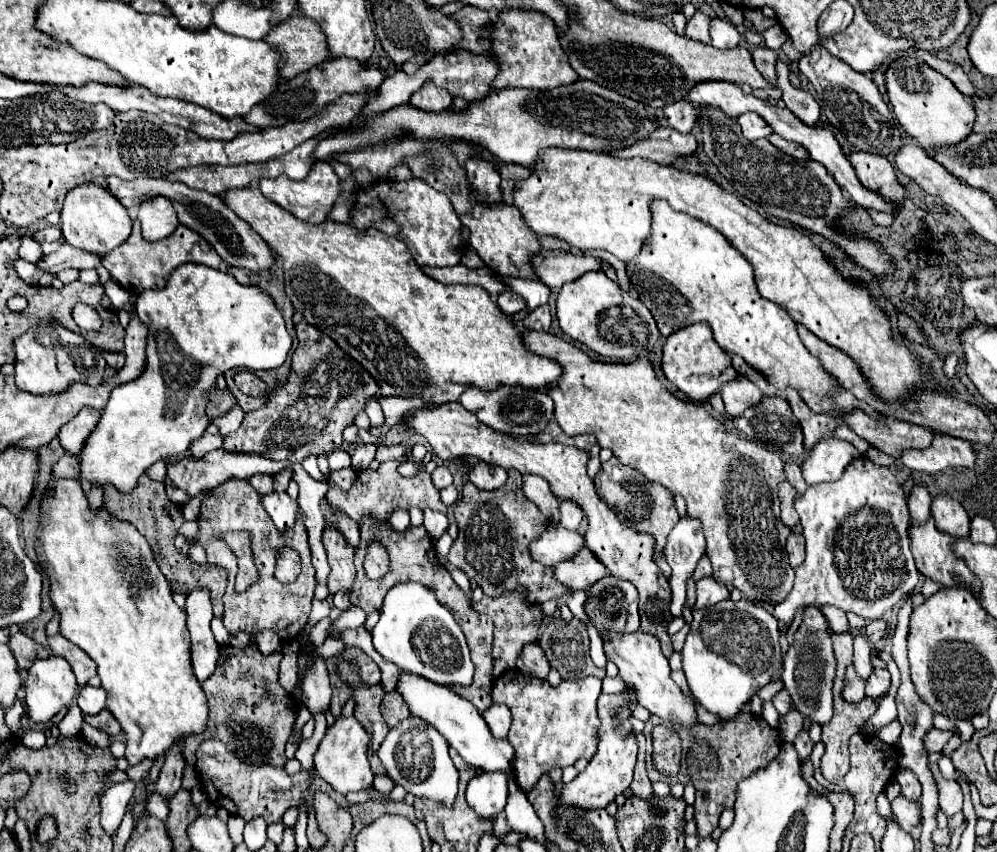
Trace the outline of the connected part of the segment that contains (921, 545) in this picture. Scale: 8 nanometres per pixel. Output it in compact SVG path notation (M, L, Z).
M929 518L927 522L915 522L913 520L911 528L909 528L909 538L911 538L911 552L913 552L913 558L915 558L915 564L917 564L917 568L919 568L919 572L923 576L939 582L943 588L953 588L953 586L961 586L959 582L953 580L953 574L959 574L965 582L971 584L971 590L975 594L979 592L979 580L971 574L967 564L953 554L953 538L943 534L943 532L939 532L935 528L933 518Z

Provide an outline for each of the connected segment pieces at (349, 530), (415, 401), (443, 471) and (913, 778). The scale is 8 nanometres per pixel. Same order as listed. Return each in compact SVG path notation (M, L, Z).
M333 510L333 514L337 516L337 527L345 536L345 540L353 546L353 548L357 548L359 546L359 526L355 524L355 522L351 522L351 520L347 520L347 516L343 516L343 512L337 512L337 510Z
M391 396L391 398L381 398L379 404L383 406L383 414L385 414L385 426L391 430L397 420L401 420L403 412L417 406L421 408L423 406L423 400L421 398L401 398L401 396Z
M437 466L433 472L431 472L431 478L433 478L433 484L441 490L441 488L445 488L445 486L449 486L451 482L453 482L453 478L451 478L451 472L447 470L447 466Z
M908 768L902 769L897 774L897 782L903 788L903 796L911 801L918 801L922 795L922 786L917 776Z

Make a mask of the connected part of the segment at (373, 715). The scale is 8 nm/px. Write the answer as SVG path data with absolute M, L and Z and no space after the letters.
M349 660L337 664L339 668L339 676L349 684L349 688L353 690L353 700L355 700L355 718L361 722L361 726L369 732L371 736L371 768L373 774L385 774L385 768L381 764L381 760L377 758L377 750L379 744L383 742L383 738L387 736L389 728L379 712L379 704L385 696L385 690L381 684L375 686L367 686L363 684L363 680L359 678L359 674L355 674L355 664L351 664Z

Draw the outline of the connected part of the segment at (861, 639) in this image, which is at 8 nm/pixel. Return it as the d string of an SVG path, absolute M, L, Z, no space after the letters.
M853 634L853 642L855 642L853 666L855 666L855 670L859 670L859 676L863 676L863 680L867 680L867 676L873 670L873 666L871 666L871 646L869 646L865 634Z

